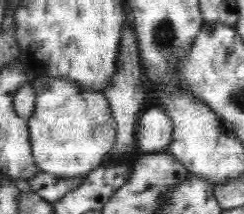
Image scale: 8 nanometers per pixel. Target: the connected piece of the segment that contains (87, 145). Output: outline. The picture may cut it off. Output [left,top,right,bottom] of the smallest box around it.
[28,76,117,177]

